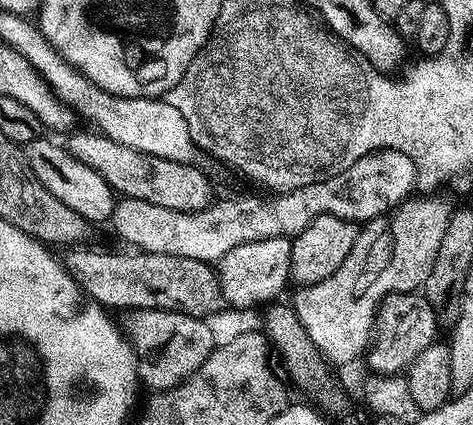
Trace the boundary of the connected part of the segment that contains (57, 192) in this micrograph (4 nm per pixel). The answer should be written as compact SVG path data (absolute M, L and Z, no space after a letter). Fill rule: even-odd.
M41 136L32 142L23 143L22 149L24 162L30 168L30 172L34 172L38 184L42 184L46 192L62 200L66 208L74 208L74 212L78 212L90 224L107 223L111 219L118 195L97 170L90 168L90 164L82 164L82 160L78 160L61 143L59 146L58 143L51 142L48 136Z

